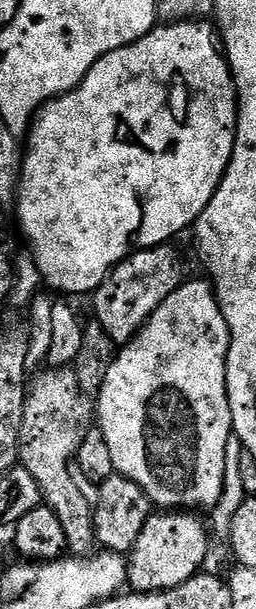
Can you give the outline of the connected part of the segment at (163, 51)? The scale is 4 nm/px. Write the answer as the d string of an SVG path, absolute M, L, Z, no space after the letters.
M180 21L177 23L167 23L166 25L156 25L154 29L145 37L141 37L135 43L125 45L121 49L117 49L113 53L109 53L105 57L101 57L101 61L97 61L97 65L93 65L93 69L89 69L89 73L81 81L79 87L74 87L69 93L58 95L55 99L43 104L42 111L35 116L26 136L25 150L23 153L23 176L19 182L19 198L17 200L17 212L19 211L19 227L23 230L23 235L27 238L29 254L34 262L35 268L41 273L43 283L51 286L53 290L60 291L60 296L71 297L67 295L87 295L90 296L105 281L105 277L109 277L112 269L123 260L126 255L132 251L140 251L146 247L161 247L172 242L174 235L179 235L183 230L190 228L195 220L205 209L205 205L209 205L209 201L217 193L217 189L223 180L223 174L227 171L227 166L231 164L233 157L233 145L235 144L235 130L237 129L237 121L239 120L239 100L235 94L235 78L231 75L231 66L227 63L226 54L221 50L220 44L217 42L217 31L214 26L210 27L207 21Z

